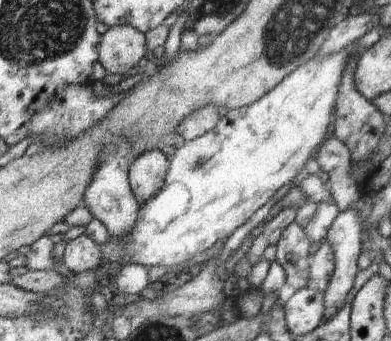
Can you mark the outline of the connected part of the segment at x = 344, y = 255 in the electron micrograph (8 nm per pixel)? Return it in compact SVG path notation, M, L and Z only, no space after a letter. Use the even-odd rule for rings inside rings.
M349 208L345 212L338 212L333 224L329 227L326 241L333 249L335 255L335 270L331 274L331 280L323 292L323 323L331 320L339 310L344 310L348 306L348 301L356 286L360 281L361 274L357 268L357 259L363 250L361 238L363 238L363 228L361 228L361 218L359 218L359 208Z

